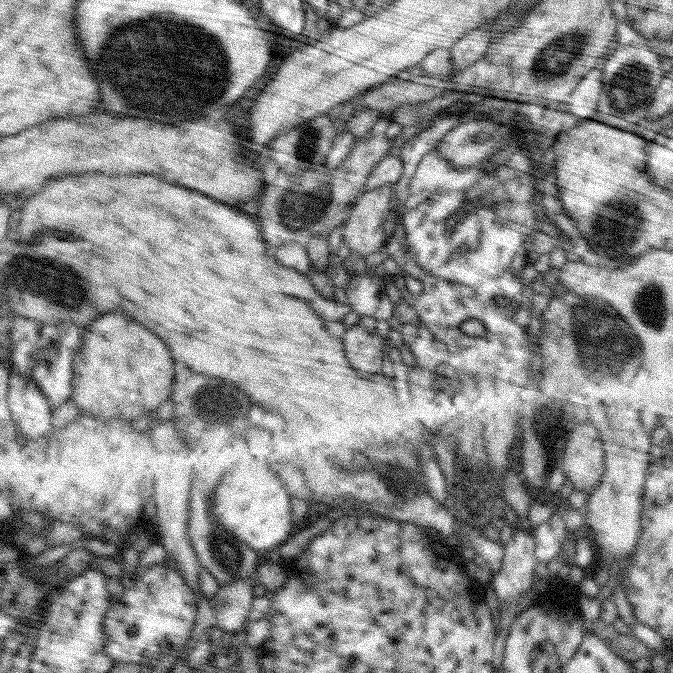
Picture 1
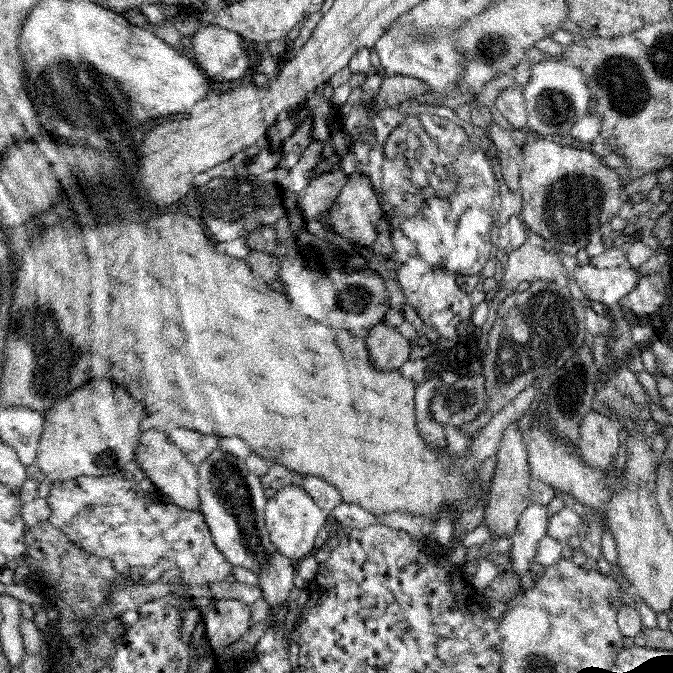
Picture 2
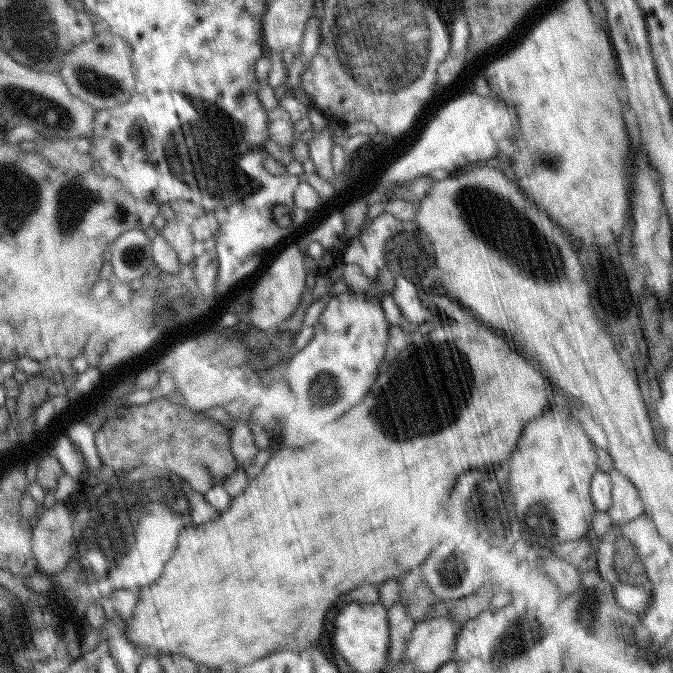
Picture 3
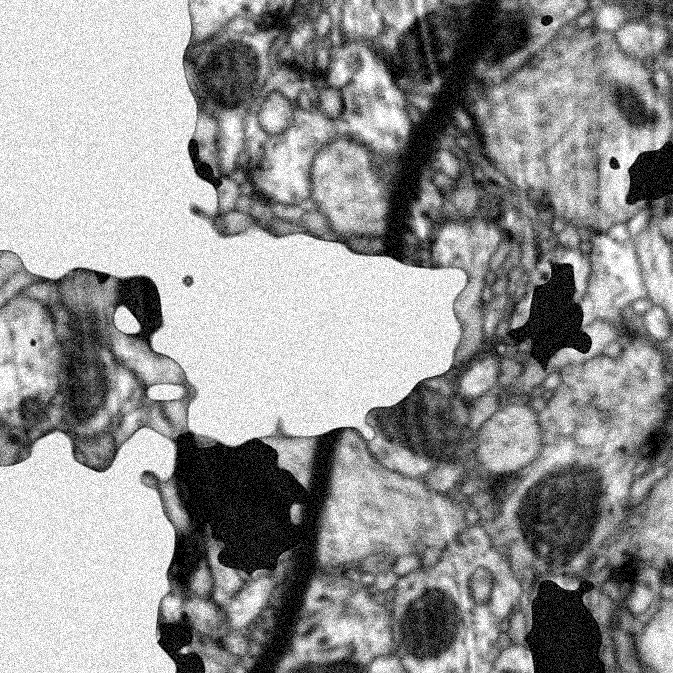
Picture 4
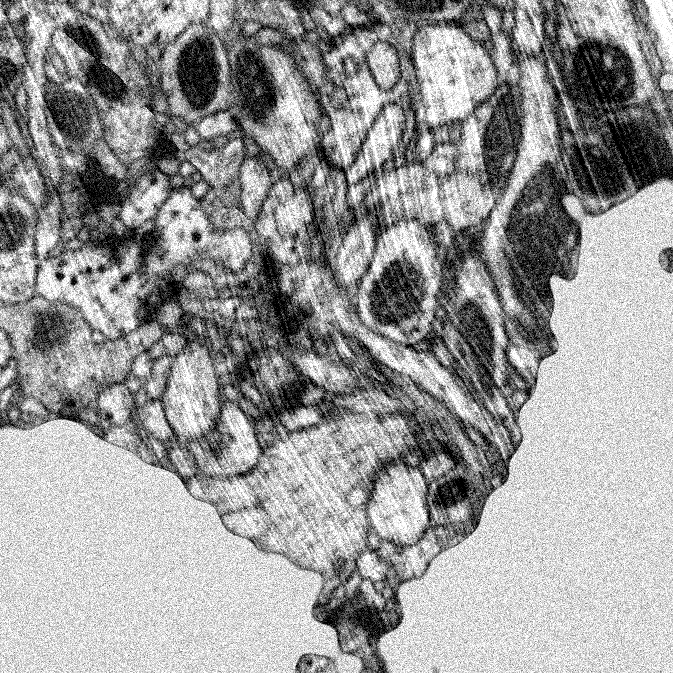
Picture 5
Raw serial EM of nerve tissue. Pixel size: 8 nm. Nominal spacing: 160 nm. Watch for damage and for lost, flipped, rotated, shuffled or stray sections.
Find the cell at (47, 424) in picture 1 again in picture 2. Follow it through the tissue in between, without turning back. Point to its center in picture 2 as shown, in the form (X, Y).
(2, 462)

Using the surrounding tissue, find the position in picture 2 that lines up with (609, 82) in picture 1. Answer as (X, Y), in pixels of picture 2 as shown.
(548, 96)

